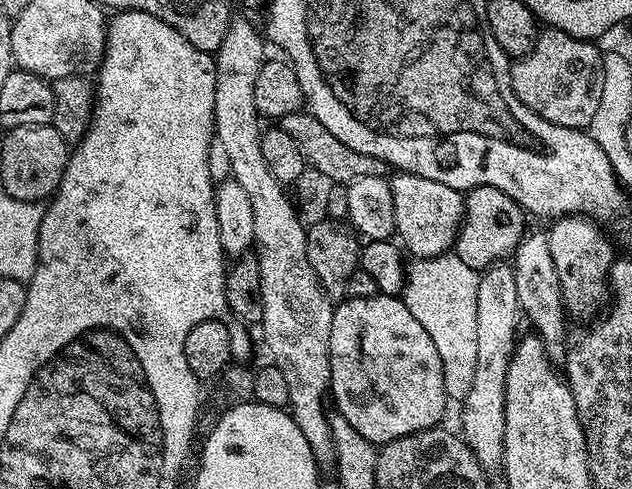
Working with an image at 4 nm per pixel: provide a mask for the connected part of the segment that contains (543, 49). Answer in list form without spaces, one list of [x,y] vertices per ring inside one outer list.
[[[541,29],[536,37],[534,48],[526,56],[512,62],[510,84],[514,88],[514,96],[530,108],[542,120],[550,120],[550,124],[558,124],[562,128],[584,130],[594,120],[594,112],[598,112],[598,100],[602,97],[602,60],[604,54],[595,41],[587,38],[575,38],[561,30]]]

